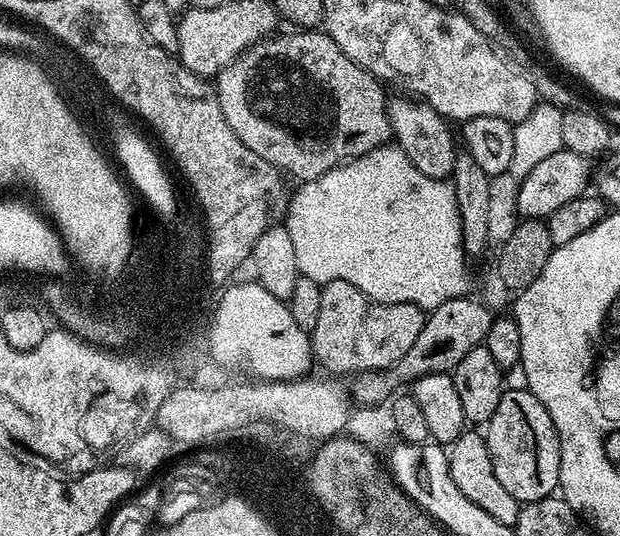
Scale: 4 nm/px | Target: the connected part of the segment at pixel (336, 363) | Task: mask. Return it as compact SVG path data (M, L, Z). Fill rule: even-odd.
M331 280L320 289L318 322L310 329L315 363L336 376L351 377L362 372L380 372L398 362L398 358L402 358L402 354L414 346L418 334L422 334L425 319L425 309L418 306L378 304L362 294L358 286Z

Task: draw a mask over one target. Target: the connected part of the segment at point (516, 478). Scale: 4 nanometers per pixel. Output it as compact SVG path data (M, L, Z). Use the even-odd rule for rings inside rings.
M527 387L505 390L498 402L498 410L494 410L486 425L486 439L490 462L494 462L494 474L498 474L498 482L502 482L516 500L545 500L559 489L560 439L546 406L542 406Z

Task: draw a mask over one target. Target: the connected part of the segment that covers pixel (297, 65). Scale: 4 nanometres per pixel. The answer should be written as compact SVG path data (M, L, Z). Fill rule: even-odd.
M292 30L289 36L280 35L273 34L252 45L241 56L232 60L230 66L223 68L220 75L214 80L216 97L222 106L222 114L226 114L226 122L230 122L230 130L234 130L234 134L238 134L238 138L243 144L250 146L250 150L254 150L254 154L258 154L258 158L266 158L266 162L279 168L281 173L287 174L289 177L291 177L290 175L297 176L297 181L303 182L317 180L319 176L326 174L330 169L343 164L345 160L352 160L356 156L387 145L393 139L390 118L388 117L388 100L386 95L384 96L386 88L381 81L350 58L346 58L346 54L342 54L338 42L331 40L327 32L323 30Z

